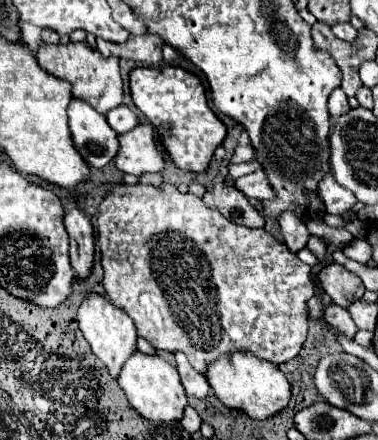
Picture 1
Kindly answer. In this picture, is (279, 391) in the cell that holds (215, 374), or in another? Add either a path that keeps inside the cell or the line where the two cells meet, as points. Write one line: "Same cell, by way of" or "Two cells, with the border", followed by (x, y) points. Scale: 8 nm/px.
Same cell, by way of (247, 379)

